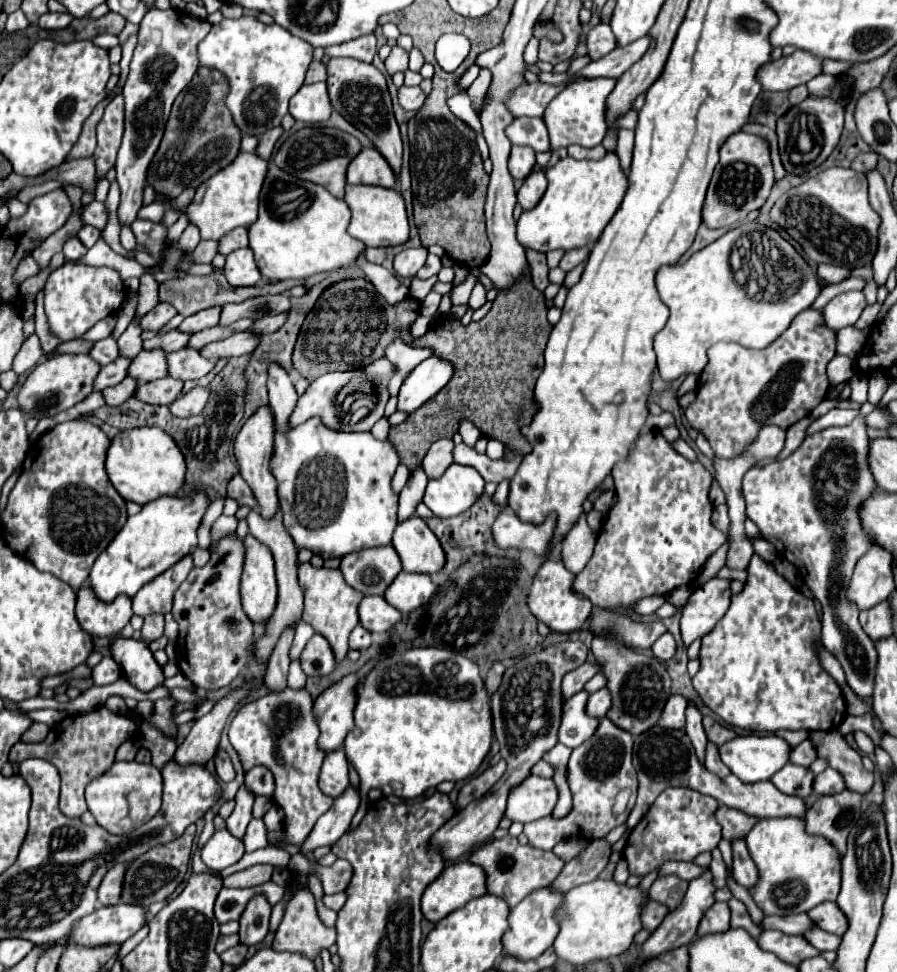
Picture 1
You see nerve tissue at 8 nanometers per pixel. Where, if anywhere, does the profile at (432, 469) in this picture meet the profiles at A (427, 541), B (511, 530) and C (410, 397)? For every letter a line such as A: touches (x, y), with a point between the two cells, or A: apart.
A: apart
B: apart
C: apart

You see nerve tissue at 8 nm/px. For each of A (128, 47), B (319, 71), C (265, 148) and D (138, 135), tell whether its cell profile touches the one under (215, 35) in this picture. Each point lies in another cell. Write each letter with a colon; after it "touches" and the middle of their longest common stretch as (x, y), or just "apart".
A: apart
B: touches (306, 71)
C: touches (268, 129)
D: touches (199, 44)

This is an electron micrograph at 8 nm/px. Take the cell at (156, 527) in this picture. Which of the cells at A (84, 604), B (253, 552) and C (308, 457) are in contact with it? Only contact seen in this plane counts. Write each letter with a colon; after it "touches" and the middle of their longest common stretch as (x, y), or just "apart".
A: touches (102, 599)
B: apart
C: apart

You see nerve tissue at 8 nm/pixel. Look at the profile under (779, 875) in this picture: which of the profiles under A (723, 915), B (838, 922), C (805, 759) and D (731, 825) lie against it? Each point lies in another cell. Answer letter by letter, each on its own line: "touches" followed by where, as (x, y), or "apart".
A: apart
B: touches (820, 903)
C: apart
D: touches (751, 828)

